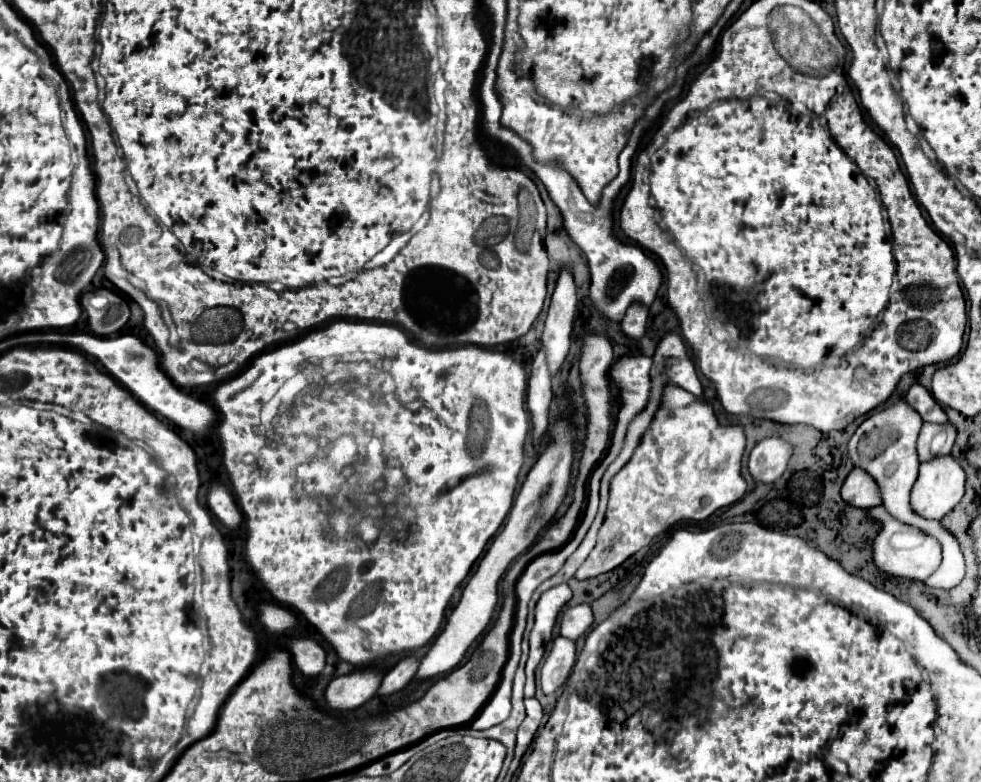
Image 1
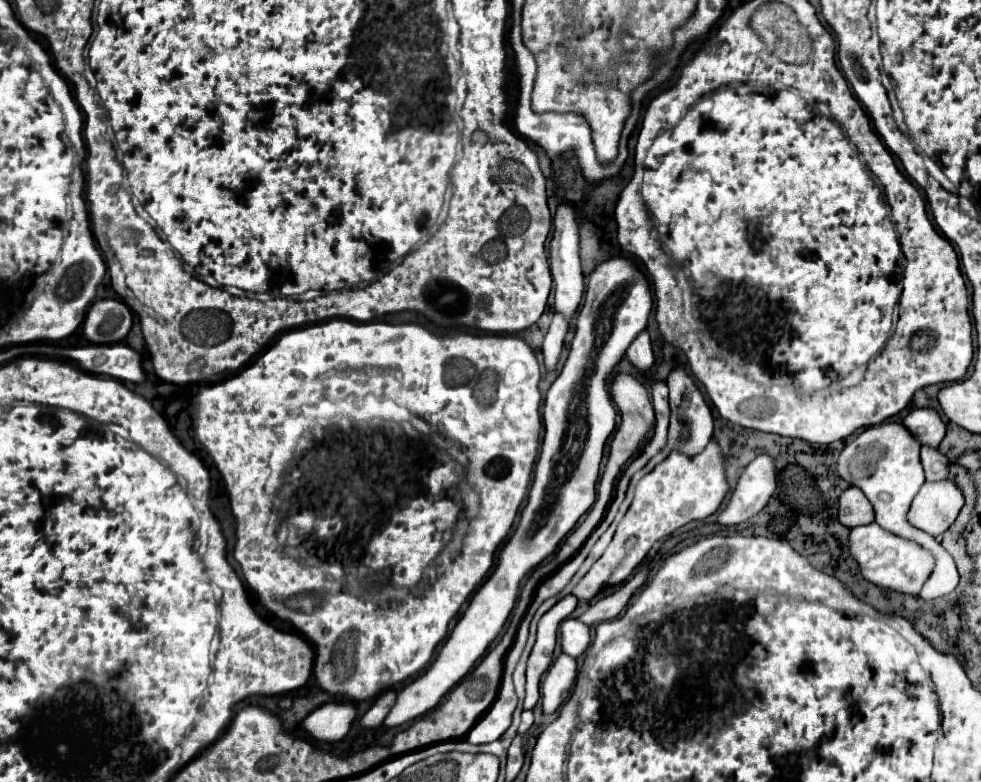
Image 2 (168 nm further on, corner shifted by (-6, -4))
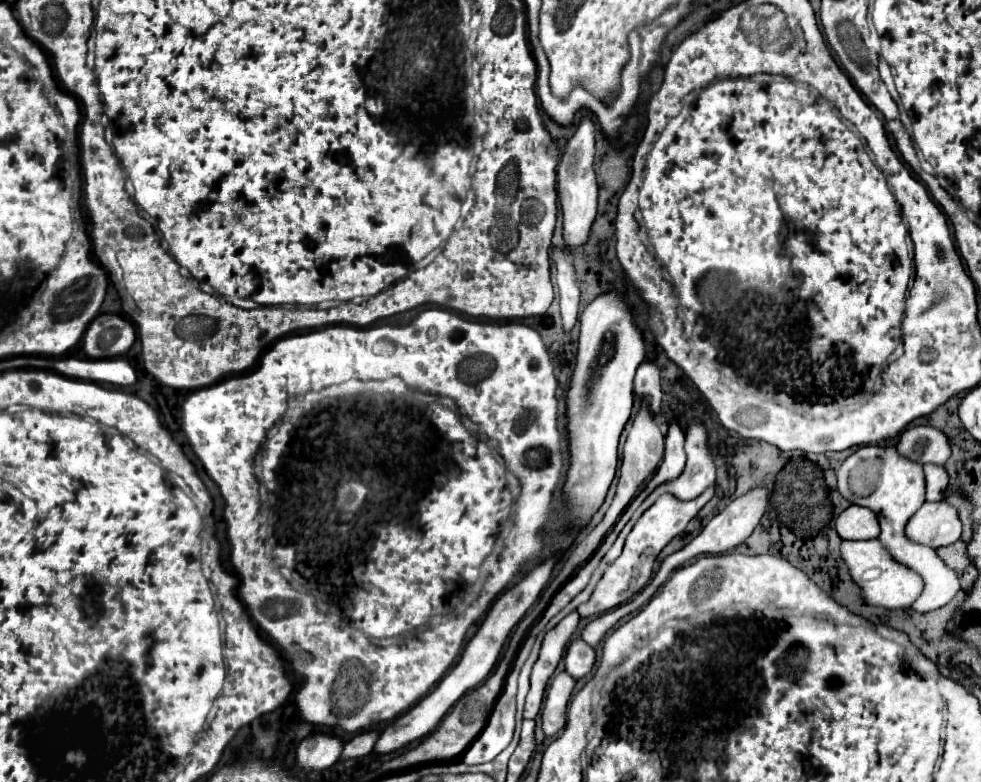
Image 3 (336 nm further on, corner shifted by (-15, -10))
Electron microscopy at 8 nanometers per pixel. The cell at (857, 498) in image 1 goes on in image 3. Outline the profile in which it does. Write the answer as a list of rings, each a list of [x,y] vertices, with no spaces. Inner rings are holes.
[[[848,506],[836,518],[836,532],[842,540],[872,540],[880,534],[878,518],[862,506]]]

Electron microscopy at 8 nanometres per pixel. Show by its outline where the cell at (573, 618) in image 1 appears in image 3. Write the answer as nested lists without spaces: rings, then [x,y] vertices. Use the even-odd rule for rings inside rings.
[[[574,640],[574,642],[568,646],[568,650],[566,650],[564,670],[566,670],[574,680],[580,680],[580,678],[584,678],[584,676],[592,670],[594,660],[596,660],[594,650],[592,650],[584,640]]]

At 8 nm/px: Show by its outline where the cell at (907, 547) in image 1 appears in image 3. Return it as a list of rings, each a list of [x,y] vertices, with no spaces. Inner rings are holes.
[[[846,540],[840,544],[840,556],[850,570],[852,580],[860,586],[864,602],[870,606],[880,606],[886,610],[906,610],[922,592],[920,576],[894,562],[880,540]]]

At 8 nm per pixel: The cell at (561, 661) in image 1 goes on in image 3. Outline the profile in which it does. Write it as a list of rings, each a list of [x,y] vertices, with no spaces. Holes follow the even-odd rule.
[[[566,672],[558,674],[552,680],[542,710],[542,730],[546,736],[554,736],[566,726],[566,706],[574,690],[574,684],[574,678],[570,678]]]

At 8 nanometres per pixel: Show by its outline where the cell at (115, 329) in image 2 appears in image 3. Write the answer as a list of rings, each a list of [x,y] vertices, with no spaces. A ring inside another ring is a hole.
[[[100,314],[88,326],[82,338],[82,350],[88,358],[124,356],[136,340],[134,324],[118,314]]]

